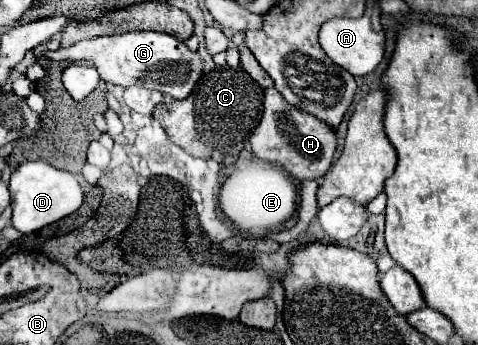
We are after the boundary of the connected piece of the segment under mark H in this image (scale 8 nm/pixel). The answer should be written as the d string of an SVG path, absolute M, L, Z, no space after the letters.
M276 88L264 90L262 118L250 136L250 148L254 156L284 166L298 180L318 180L330 166L336 152L336 134L322 120L290 106Z

